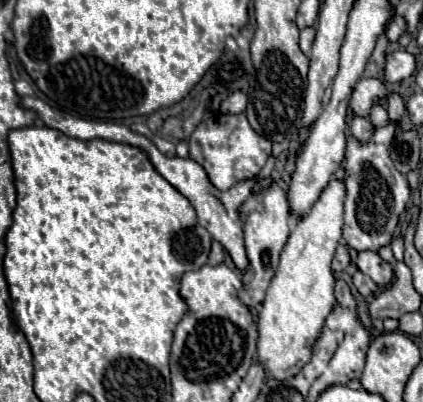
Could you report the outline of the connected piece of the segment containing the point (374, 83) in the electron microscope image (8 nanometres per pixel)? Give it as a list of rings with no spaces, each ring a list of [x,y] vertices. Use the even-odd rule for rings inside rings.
[[[359,79],[353,87],[353,95],[349,107],[353,113],[369,117],[371,107],[385,95],[385,85],[379,79]]]

